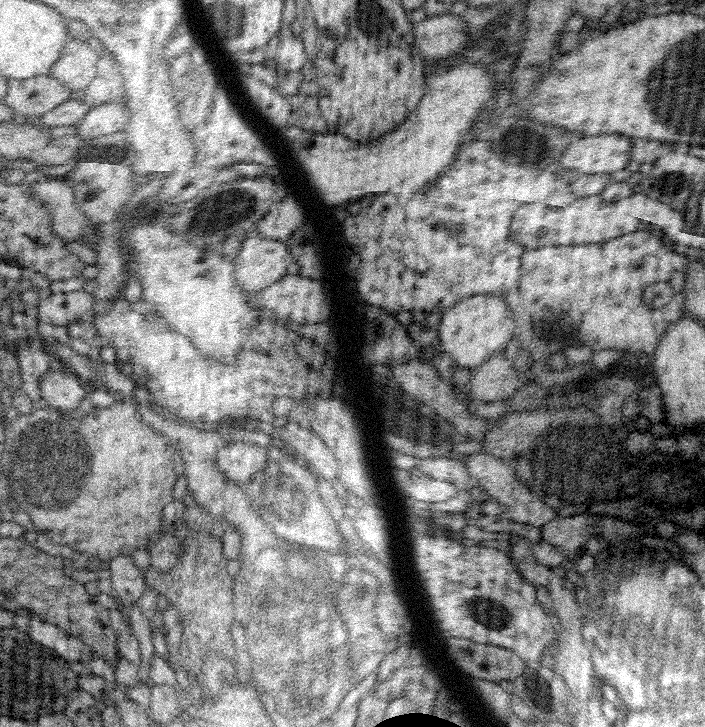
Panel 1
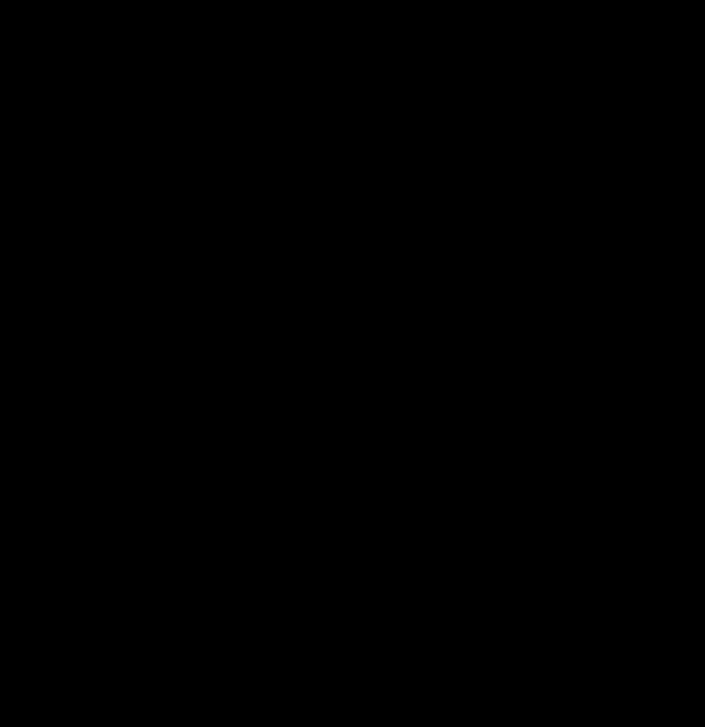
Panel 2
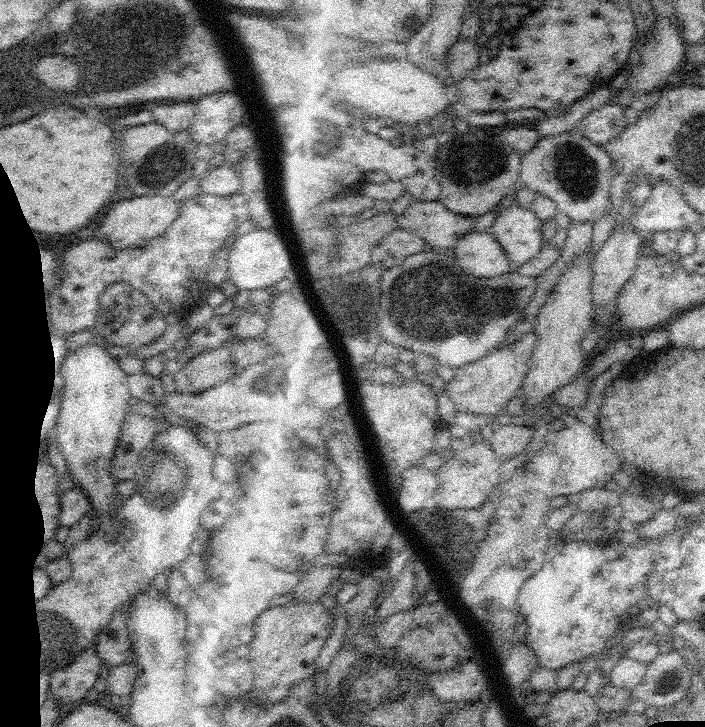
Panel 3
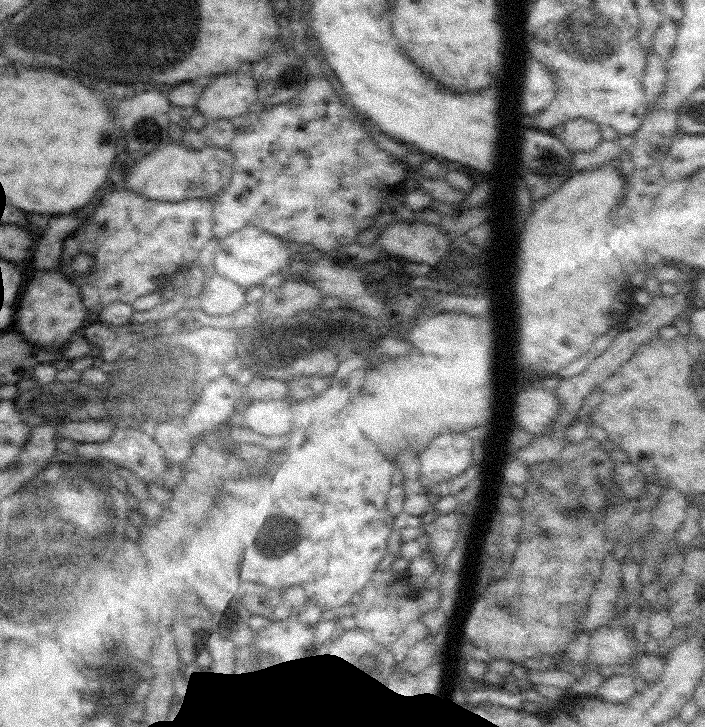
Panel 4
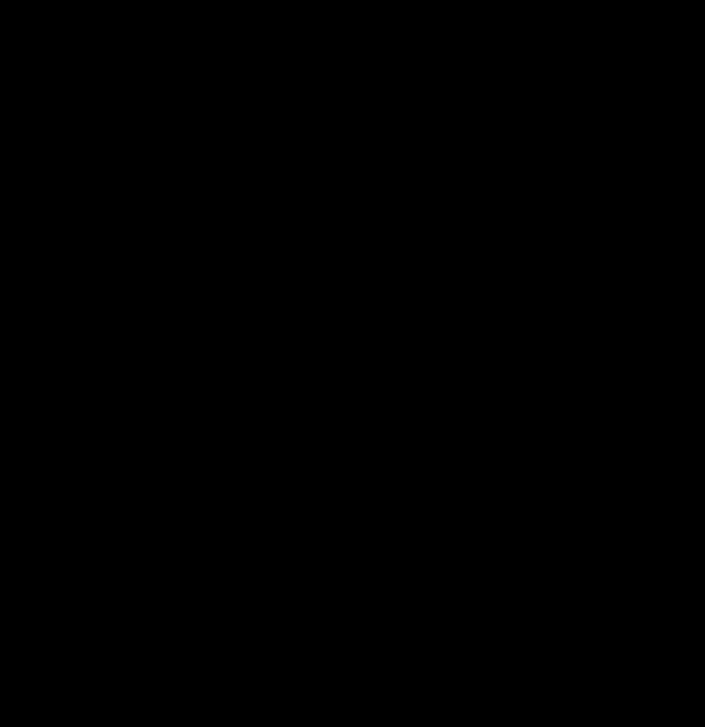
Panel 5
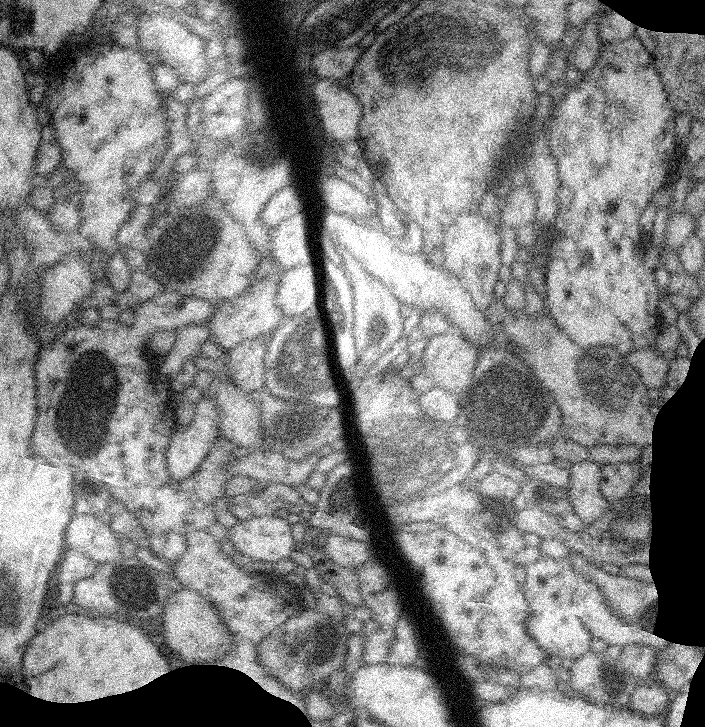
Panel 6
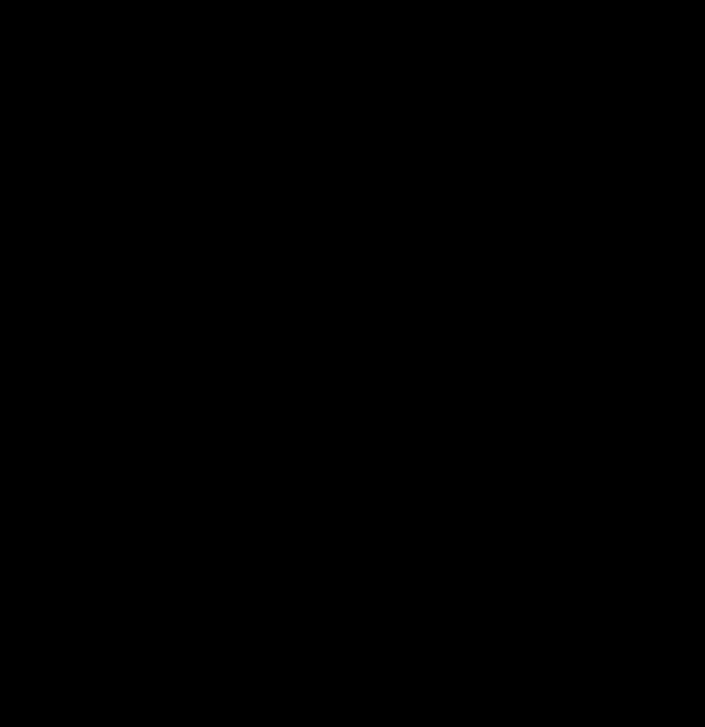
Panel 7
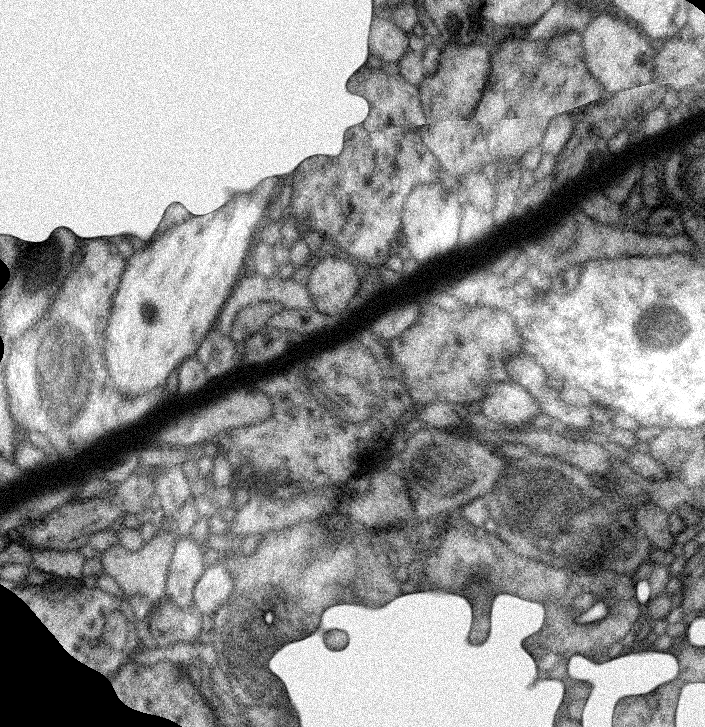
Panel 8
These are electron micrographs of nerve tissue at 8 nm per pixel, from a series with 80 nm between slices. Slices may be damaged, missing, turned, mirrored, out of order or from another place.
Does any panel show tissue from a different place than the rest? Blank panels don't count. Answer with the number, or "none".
none

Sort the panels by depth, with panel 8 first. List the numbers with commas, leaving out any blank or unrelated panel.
8, 4, 1, 3, 6

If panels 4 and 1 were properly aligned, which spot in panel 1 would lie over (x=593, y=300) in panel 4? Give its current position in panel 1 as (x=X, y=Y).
(x=161, y=357)

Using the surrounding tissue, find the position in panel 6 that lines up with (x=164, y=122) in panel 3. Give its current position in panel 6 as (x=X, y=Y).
(x=78, y=574)

